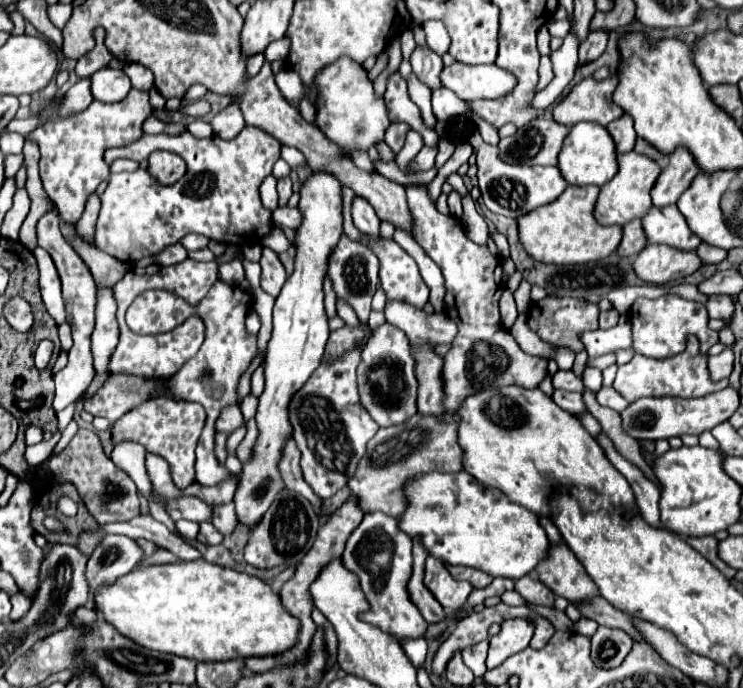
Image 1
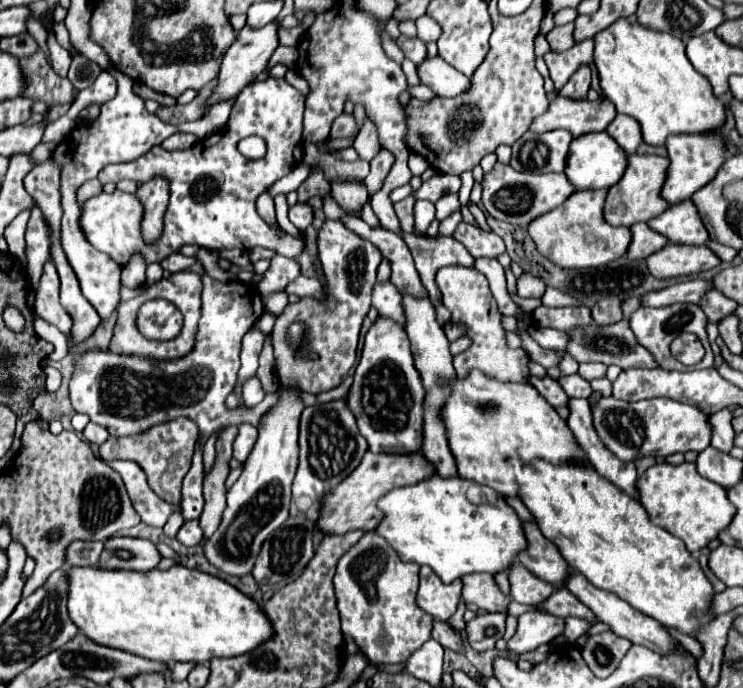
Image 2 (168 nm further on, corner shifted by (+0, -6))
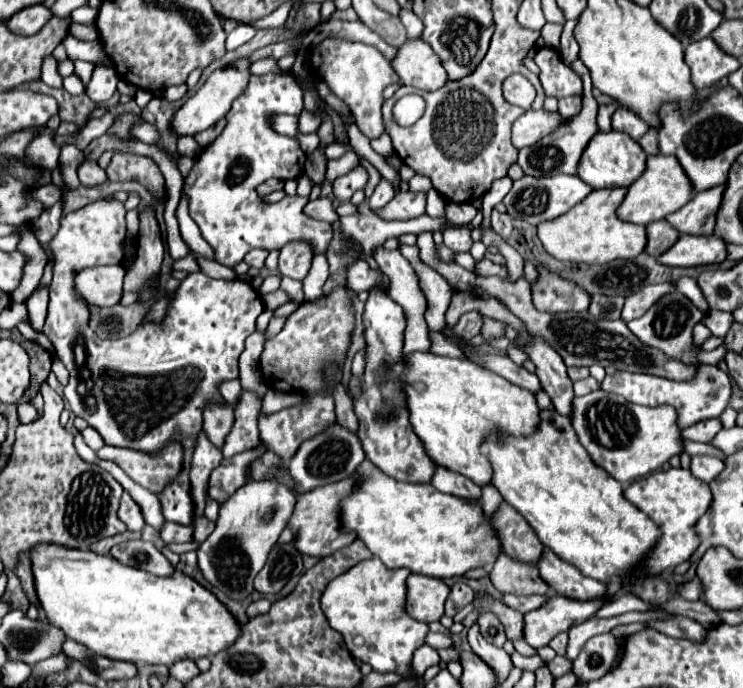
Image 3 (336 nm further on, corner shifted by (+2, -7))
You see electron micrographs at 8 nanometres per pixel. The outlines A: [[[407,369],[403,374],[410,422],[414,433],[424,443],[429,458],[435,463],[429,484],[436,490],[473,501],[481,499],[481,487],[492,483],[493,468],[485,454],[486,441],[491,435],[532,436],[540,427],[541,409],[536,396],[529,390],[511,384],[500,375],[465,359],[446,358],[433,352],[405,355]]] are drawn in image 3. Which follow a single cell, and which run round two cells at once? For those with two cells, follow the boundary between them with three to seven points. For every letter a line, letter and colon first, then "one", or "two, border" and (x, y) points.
A: two, border (435, 465), (446, 466), (464, 475), (480, 487)

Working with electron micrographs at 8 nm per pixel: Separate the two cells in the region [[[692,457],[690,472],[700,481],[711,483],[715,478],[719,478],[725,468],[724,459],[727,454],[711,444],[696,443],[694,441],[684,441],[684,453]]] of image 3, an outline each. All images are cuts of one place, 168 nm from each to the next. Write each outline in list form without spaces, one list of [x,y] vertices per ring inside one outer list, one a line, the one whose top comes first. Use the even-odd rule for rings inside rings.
[[[689,440],[684,441],[684,453],[686,452],[690,457],[697,455],[709,455],[719,458],[719,460],[727,458],[726,453],[721,452],[720,449],[712,446],[711,444],[696,443]]]
[[[697,455],[692,457],[691,461],[690,472],[706,483],[711,483],[715,478],[719,478],[725,468],[724,461],[714,456]]]

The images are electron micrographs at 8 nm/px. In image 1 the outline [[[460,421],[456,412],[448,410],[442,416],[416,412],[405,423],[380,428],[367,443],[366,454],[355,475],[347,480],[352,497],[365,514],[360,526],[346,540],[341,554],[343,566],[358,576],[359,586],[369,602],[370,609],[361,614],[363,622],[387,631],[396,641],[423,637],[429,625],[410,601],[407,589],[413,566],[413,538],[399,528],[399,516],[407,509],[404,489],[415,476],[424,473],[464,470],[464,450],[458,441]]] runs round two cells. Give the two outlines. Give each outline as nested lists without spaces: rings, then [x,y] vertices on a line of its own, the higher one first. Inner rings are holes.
[[[448,412],[442,416],[412,415],[405,423],[380,428],[367,443],[366,454],[358,465],[347,487],[352,497],[359,502],[359,508],[365,514],[374,511],[399,518],[407,509],[405,488],[415,476],[431,473],[455,473],[464,470],[464,450],[458,441],[460,418],[456,412]]]
[[[374,511],[373,514],[364,514],[360,526],[346,540],[341,554],[343,566],[358,576],[359,586],[362,586],[362,592],[369,602],[370,609],[361,614],[363,622],[387,631],[396,641],[423,637],[429,625],[418,607],[410,601],[407,589],[413,566],[412,552],[413,538],[401,531],[399,518]]]

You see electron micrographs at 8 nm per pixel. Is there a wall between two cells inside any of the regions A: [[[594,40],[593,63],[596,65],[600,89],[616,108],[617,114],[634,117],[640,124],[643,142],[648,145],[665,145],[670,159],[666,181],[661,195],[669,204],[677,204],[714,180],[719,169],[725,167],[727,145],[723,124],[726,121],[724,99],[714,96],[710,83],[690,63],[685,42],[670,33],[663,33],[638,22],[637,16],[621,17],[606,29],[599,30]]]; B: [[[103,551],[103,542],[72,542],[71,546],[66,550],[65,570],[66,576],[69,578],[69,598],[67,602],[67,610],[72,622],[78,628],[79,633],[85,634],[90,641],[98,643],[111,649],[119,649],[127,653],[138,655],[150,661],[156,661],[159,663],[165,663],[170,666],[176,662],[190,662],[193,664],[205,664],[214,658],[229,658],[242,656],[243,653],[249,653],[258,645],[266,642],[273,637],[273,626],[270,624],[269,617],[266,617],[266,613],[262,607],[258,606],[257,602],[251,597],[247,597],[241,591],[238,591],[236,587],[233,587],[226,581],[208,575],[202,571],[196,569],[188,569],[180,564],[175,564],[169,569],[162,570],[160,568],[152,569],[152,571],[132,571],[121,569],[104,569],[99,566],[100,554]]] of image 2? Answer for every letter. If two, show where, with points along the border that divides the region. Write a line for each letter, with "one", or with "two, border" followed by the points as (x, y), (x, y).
A: two, border (721, 126), (698, 133), (672, 133), (665, 139), (665, 144)
B: two, border (98, 566), (95, 564), (87, 566), (74, 565), (65, 568)

